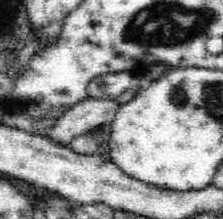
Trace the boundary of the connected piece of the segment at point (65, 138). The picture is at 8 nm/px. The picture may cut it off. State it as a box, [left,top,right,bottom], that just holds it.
[42,97,118,146]

